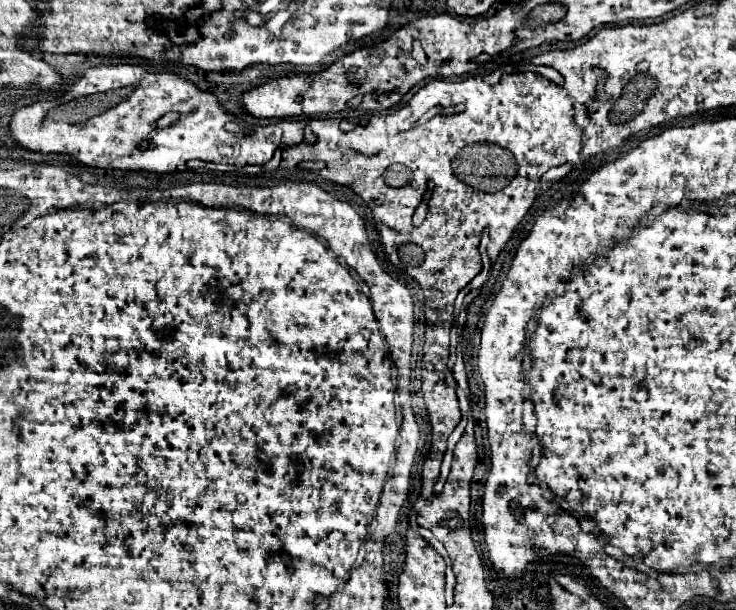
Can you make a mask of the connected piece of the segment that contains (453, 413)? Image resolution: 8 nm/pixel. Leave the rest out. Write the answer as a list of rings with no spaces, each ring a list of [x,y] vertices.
[[[441,375],[439,383],[422,383],[421,395],[432,427],[432,451],[427,460],[437,459],[437,462],[441,462],[447,448],[447,439],[461,419],[456,390],[449,387]]]

